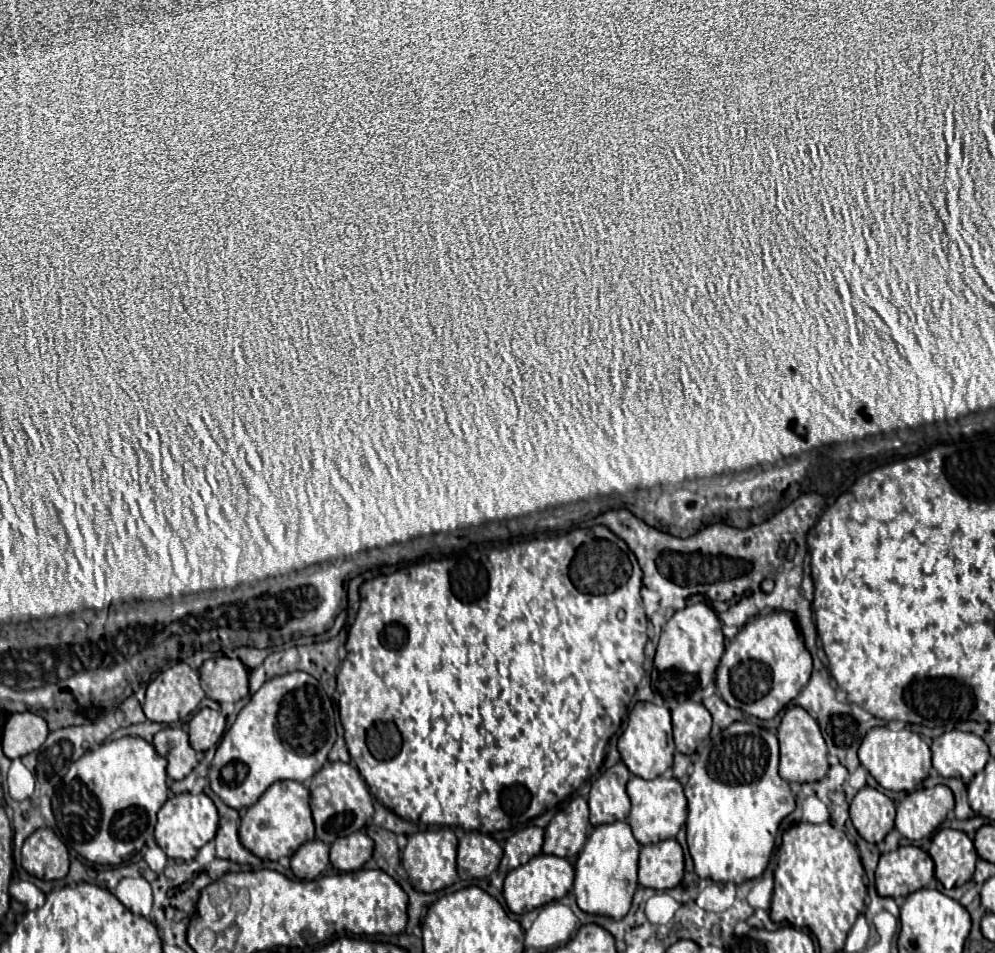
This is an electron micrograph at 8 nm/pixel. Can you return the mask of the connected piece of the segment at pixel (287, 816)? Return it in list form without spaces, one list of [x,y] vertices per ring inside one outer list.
[[[277,781],[273,783],[261,799],[247,809],[241,819],[239,839],[257,857],[277,861],[281,857],[291,857],[303,843],[315,837],[315,825],[309,807],[309,789],[297,781]]]

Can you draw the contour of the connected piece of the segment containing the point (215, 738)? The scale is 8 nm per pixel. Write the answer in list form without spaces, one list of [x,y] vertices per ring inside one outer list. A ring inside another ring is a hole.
[[[205,707],[199,709],[189,721],[189,743],[195,751],[201,753],[207,751],[215,743],[219,743],[223,733],[225,733],[225,717],[221,715],[221,711]]]

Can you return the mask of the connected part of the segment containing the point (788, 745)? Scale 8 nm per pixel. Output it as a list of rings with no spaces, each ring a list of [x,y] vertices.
[[[791,707],[785,711],[781,725],[777,729],[777,739],[781,745],[781,765],[779,765],[779,775],[785,781],[797,781],[797,783],[813,783],[819,781],[827,769],[827,745],[821,734],[820,727],[803,709],[803,707]]]

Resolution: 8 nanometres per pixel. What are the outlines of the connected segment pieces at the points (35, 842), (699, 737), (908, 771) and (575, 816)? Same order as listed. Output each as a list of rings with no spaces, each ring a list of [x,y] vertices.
[[[37,829],[23,843],[23,869],[37,879],[63,879],[69,873],[69,851],[53,829]]]
[[[685,701],[671,711],[673,738],[677,751],[693,755],[709,737],[711,713],[697,701]]]
[[[873,727],[859,747],[859,761],[883,789],[913,791],[929,775],[931,749],[921,735],[909,729],[891,731],[889,727]]]
[[[575,797],[559,811],[545,829],[543,853],[573,859],[581,853],[589,831],[589,805],[583,797]]]

